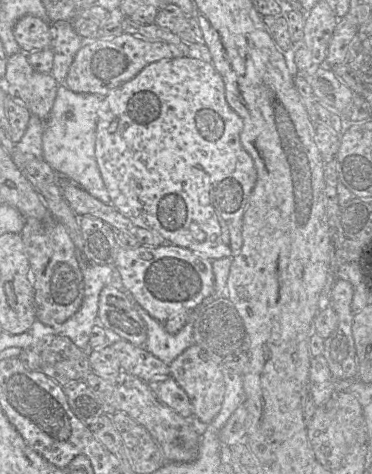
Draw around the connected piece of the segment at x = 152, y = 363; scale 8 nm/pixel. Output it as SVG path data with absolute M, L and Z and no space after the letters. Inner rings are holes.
M114 340L110 346L117 354L122 372L154 382L170 377L169 365L163 363L145 347L137 347L126 340Z

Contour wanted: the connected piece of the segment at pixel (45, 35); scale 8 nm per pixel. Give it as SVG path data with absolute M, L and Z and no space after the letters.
M25 15L15 24L13 34L20 47L20 52L51 48L53 39L52 25L38 17Z

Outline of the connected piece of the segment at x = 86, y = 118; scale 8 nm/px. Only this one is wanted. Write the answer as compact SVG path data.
M59 85L42 132L43 159L60 176L77 184L104 204L111 200L95 158L97 112L104 96L80 94Z

